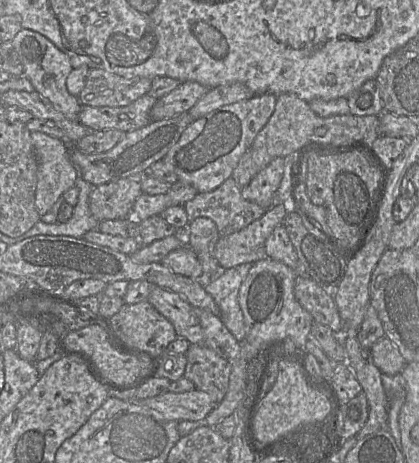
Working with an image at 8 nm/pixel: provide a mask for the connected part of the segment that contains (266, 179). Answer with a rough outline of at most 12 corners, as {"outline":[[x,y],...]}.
{"outline":[[285,158],[273,159],[248,185],[242,198],[269,209],[283,178]]}

